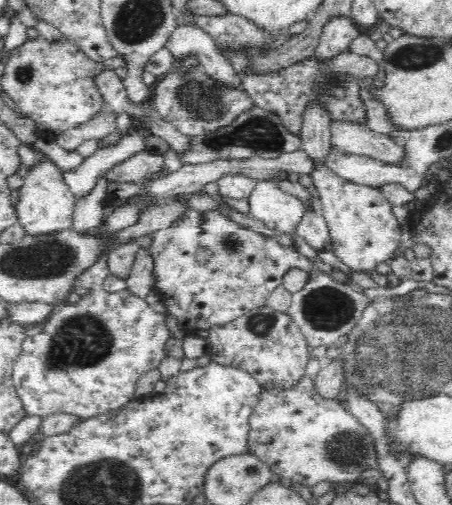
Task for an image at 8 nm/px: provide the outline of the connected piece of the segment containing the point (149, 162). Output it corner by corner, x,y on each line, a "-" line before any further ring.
147,150
141,151
130,159
126,159
120,165
114,165
105,174
109,182
135,183
141,187
144,177
164,165
164,157
160,154
153,154

